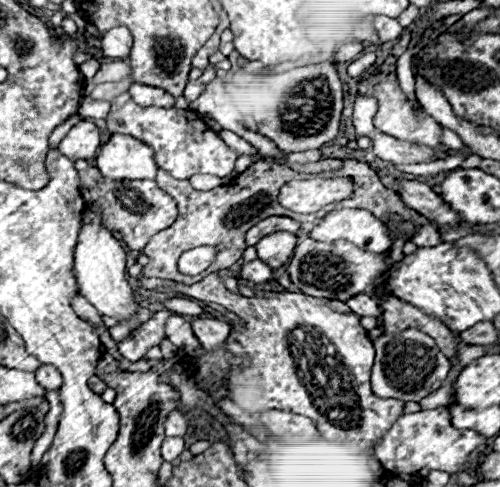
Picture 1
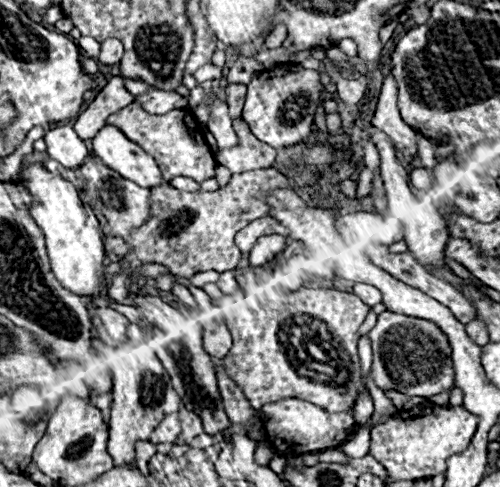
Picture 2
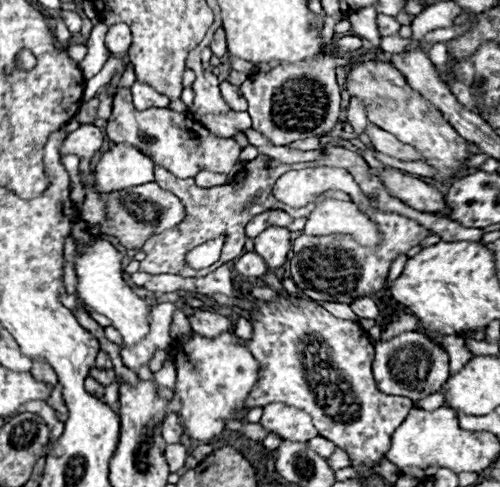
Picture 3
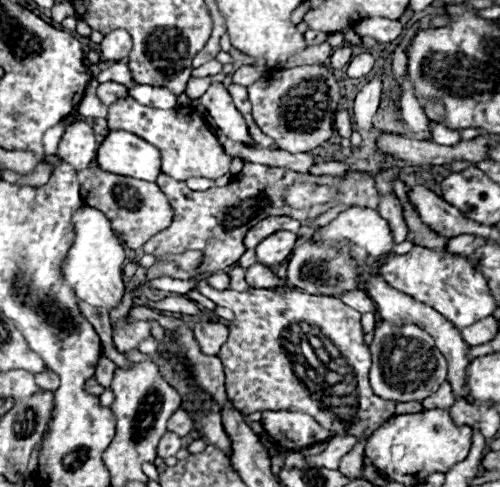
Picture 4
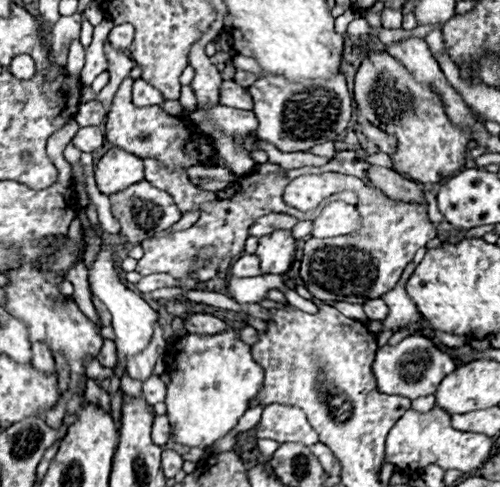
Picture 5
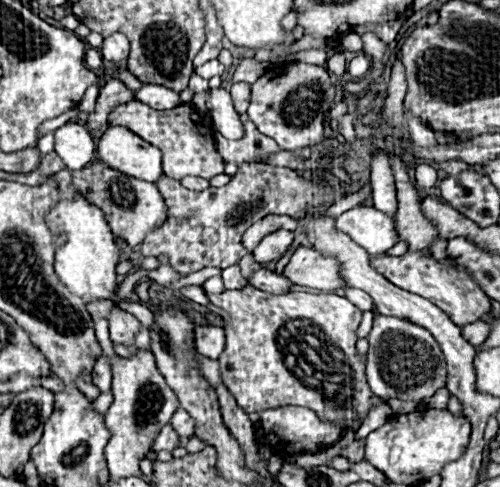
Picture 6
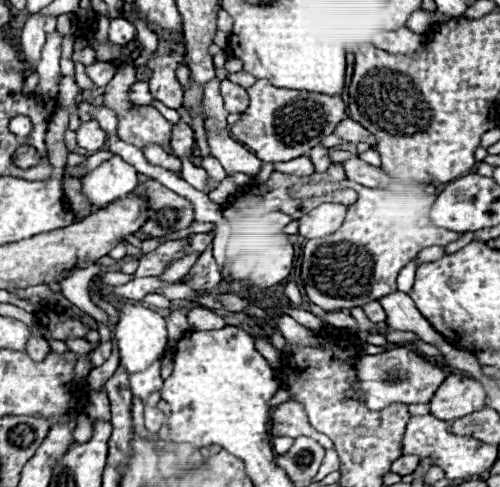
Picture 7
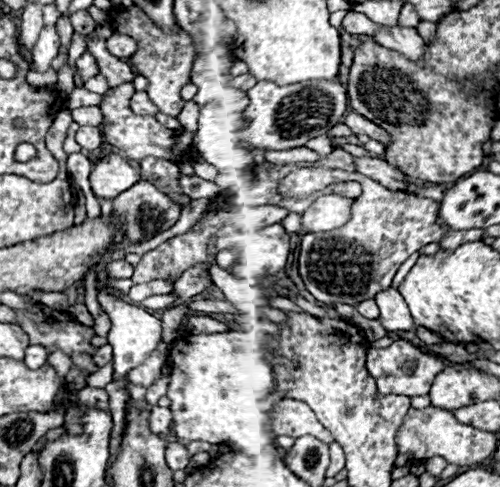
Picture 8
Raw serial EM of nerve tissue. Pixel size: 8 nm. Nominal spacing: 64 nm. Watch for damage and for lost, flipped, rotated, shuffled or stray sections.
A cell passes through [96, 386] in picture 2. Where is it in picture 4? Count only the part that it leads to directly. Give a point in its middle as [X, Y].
[105, 371]

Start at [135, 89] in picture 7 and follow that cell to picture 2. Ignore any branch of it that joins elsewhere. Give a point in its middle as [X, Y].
[156, 102]

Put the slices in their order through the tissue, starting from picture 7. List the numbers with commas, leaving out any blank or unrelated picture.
7, 8, 5, 3, 1, 4, 6, 2

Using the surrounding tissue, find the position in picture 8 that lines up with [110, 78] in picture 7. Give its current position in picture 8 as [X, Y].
[109, 86]

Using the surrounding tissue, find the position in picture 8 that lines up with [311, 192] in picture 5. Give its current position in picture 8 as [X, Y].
[304, 185]

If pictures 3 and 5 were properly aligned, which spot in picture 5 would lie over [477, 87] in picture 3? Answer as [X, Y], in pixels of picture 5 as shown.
[471, 77]

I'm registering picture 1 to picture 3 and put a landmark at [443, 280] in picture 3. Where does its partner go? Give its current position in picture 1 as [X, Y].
[447, 281]

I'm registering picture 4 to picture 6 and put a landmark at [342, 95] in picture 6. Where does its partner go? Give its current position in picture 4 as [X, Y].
[342, 95]

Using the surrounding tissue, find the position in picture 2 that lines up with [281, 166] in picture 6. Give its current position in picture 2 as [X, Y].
[276, 169]

